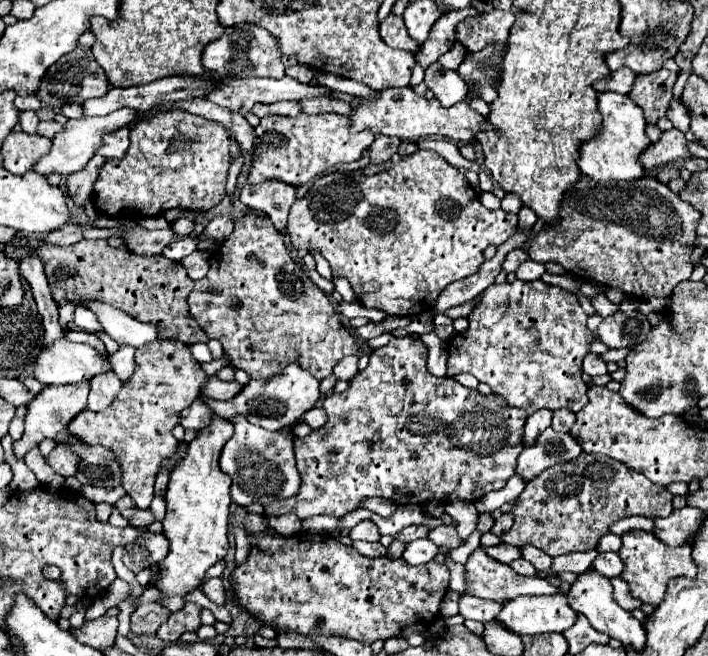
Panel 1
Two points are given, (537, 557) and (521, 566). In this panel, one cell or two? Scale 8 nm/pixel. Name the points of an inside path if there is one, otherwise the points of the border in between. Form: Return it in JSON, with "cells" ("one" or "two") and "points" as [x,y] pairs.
{"cells":"two","points":[[522,558],[526,559],[526,561],[529,561],[532,565],[534,565],[539,574]]}

